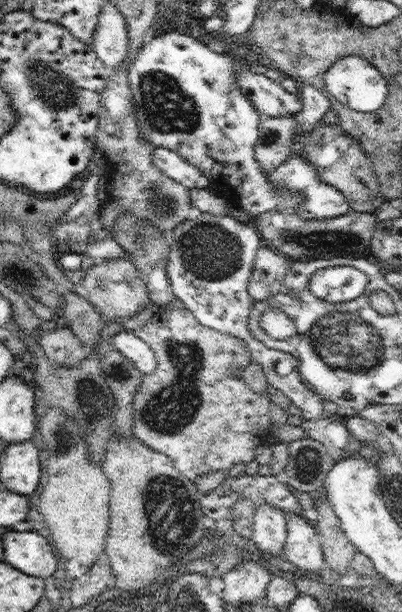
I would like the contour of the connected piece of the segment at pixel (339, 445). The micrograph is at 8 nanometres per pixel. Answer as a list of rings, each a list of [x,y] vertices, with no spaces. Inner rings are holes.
[[[329,416],[315,421],[303,419],[300,426],[307,436],[325,446],[334,461],[344,459],[346,455],[354,455],[361,449],[360,441],[349,433],[343,418]]]

